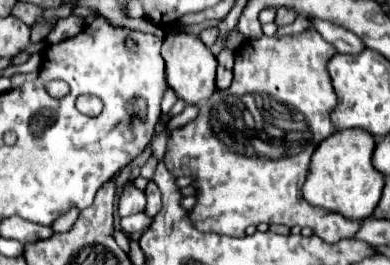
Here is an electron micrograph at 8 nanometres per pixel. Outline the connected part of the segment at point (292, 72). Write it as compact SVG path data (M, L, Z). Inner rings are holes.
M313 28L283 38L245 40L235 52L233 82L227 90L217 90L211 98L199 104L199 116L171 132L165 152L165 166L173 176L191 176L197 190L197 204L189 212L191 224L199 232L215 232L223 236L241 238L247 226L265 224L285 224L309 226L315 236L323 242L339 242L343 238L353 238L359 230L359 220L349 220L343 214L329 212L325 208L315 208L301 196L301 186L309 172L309 162L321 140L329 138L337 128L331 124L329 112L337 104L333 84L327 72L327 62L337 54L335 46L325 42L321 34Z

